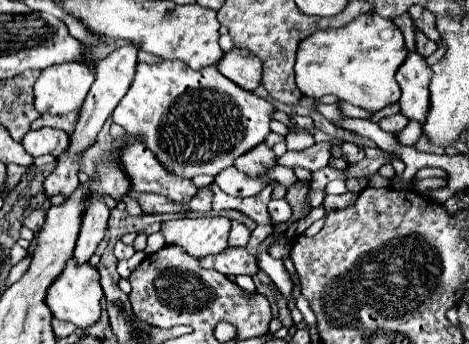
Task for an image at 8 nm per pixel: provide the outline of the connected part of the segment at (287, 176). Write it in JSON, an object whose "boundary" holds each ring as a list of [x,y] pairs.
{"boundary":[[[277,166],[275,172],[271,172],[271,178],[273,180],[279,180],[285,188],[289,188],[297,180],[295,174],[293,174],[293,170],[291,168],[285,168],[285,166]]]}

